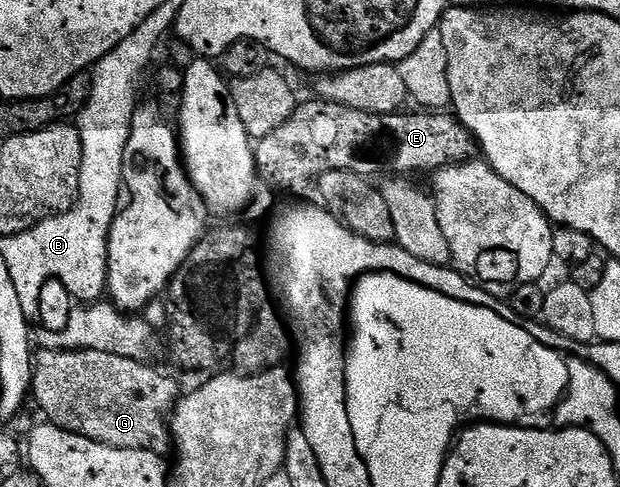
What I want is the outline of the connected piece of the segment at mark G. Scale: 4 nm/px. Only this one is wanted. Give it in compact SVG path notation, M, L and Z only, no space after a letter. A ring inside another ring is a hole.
M39 348L34 355L34 384L32 386L32 401L42 408L42 413L47 422L56 427L60 427L69 433L80 435L84 439L92 439L96 443L104 443L108 447L117 449L143 449L163 455L169 454L172 449L172 438L170 436L170 422L168 420L173 408L174 402L180 396L179 382L173 377L165 377L160 370L153 364L142 364L134 362L131 358L120 358L118 355L112 355L105 351L96 351L88 349L66 349L50 350Z

